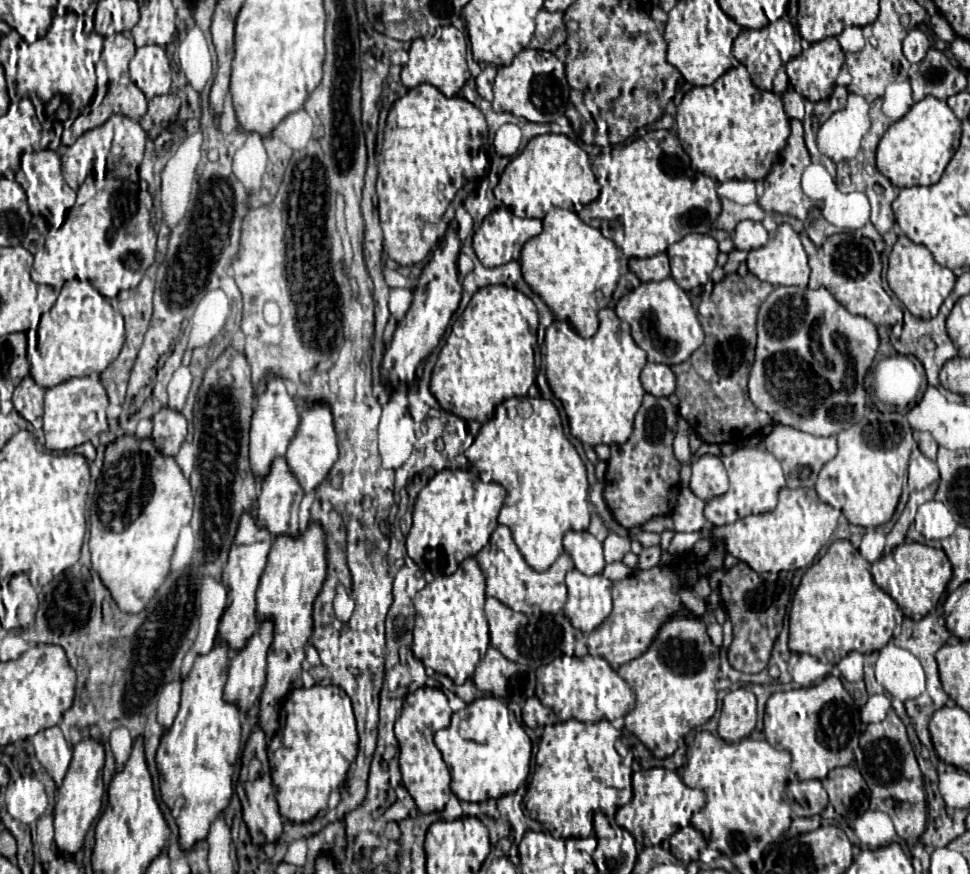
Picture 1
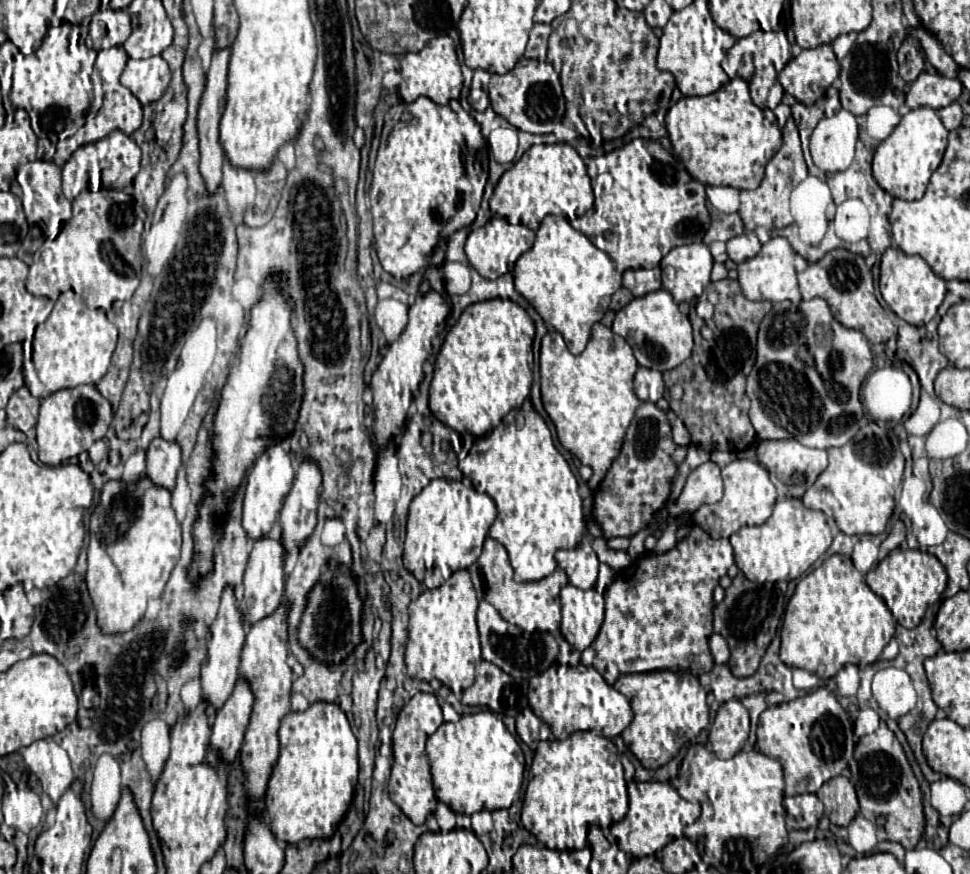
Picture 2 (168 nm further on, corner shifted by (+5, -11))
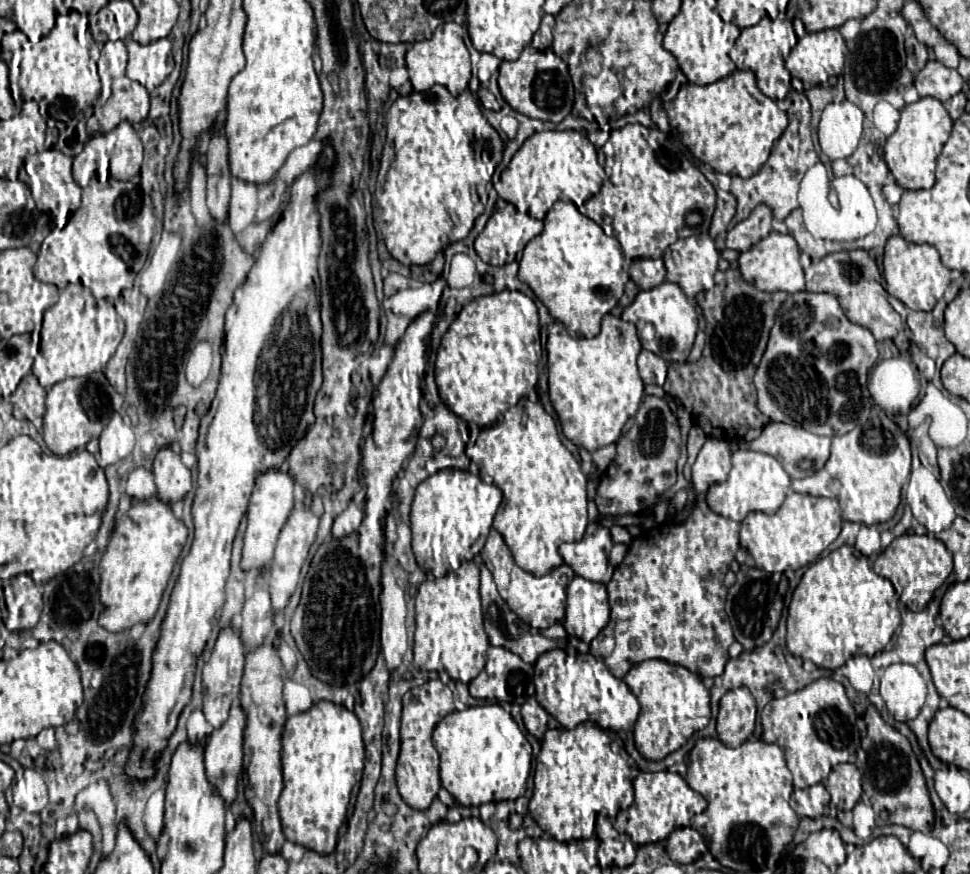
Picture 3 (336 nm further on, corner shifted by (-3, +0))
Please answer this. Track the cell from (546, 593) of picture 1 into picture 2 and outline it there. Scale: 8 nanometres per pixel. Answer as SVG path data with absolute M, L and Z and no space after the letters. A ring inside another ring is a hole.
M487 537L485 545L483 545L483 553L477 559L475 565L469 567L477 597L481 601L491 603L505 621L521 627L523 631L555 631L559 627L561 621L561 601L559 601L559 591L563 585L567 585L567 575L563 569L555 569L549 577L541 579L541 581L533 581L533 583L517 583L513 579L513 567L509 563L507 551L505 547Z

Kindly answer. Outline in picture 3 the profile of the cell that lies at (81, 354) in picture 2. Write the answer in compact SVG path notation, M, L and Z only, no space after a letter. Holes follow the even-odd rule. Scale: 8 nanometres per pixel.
M67 284L63 294L59 296L57 304L51 306L45 316L43 325L39 330L31 332L31 345L38 346L31 354L36 354L32 366L32 373L39 378L39 384L51 388L53 384L69 378L69 376L87 376L91 372L99 372L105 368L109 358L115 354L125 332L125 322L115 312L113 304L107 300L97 300L91 292L87 292L81 284Z

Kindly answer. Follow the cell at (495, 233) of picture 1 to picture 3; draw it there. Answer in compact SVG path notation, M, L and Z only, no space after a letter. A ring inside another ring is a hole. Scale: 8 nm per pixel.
M505 204L493 212L485 230L475 240L479 258L491 266L503 266L517 258L525 244L541 234L543 222L529 214L517 212L513 204Z

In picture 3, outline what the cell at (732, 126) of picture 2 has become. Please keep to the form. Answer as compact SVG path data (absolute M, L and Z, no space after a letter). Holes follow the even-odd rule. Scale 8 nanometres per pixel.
M735 70L707 86L681 86L679 94L667 104L667 116L671 128L697 160L709 164L715 172L741 178L751 178L759 172L773 142L787 128L787 114L757 88L755 74L749 70Z

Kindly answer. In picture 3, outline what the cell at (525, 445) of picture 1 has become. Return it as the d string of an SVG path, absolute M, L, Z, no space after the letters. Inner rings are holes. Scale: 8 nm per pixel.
M521 400L515 408L509 408L503 414L499 424L481 430L475 446L467 448L467 456L479 466L480 478L499 486L503 492L503 502L495 514L493 528L503 536L515 564L535 576L545 576L553 568L561 566L563 558L557 552L559 546L563 542L581 540L589 523L587 476L581 472L581 466L573 454L561 444L555 420L545 412L545 408L539 402Z

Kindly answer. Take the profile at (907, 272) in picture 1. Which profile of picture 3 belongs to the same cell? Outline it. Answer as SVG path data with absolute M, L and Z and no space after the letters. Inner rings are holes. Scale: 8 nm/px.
M891 236L885 244L883 276L887 280L887 292L899 298L911 310L933 310L937 300L943 298L951 282L951 272L941 264L939 252L929 244L913 244L903 236Z

